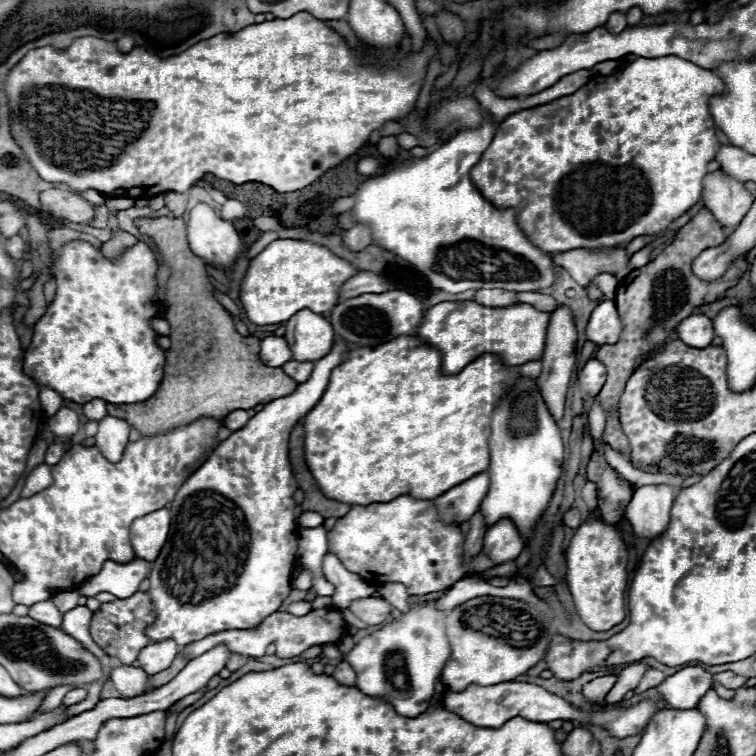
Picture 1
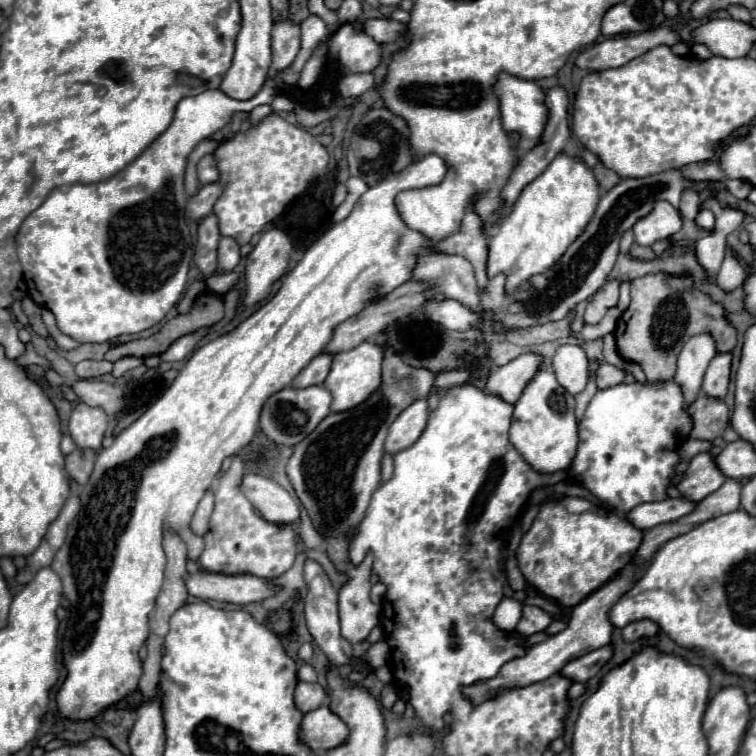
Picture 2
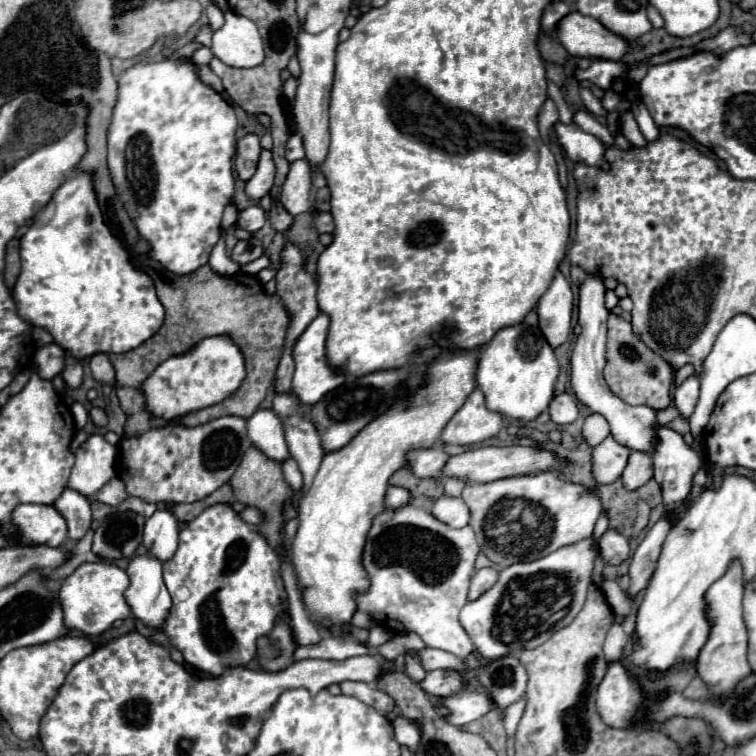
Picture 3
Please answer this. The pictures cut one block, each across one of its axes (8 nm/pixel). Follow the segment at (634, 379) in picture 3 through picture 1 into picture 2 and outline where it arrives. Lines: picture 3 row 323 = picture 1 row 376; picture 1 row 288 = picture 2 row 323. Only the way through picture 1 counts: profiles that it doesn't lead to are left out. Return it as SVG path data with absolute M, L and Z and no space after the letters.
M650 274L638 280L632 280L632 302L628 310L622 312L618 326L614 330L618 354L632 364L640 364L648 382L668 382L672 380L672 370L676 368L676 358L682 346L696 334L712 334L716 342L716 352L730 352L736 344L736 330L728 324L724 316L724 308L714 304L706 294L692 288L690 278L666 276L666 274Z

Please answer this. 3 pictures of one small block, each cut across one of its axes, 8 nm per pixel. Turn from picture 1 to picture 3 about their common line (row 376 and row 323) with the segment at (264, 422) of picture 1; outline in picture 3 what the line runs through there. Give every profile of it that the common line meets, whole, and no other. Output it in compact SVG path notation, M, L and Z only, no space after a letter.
M320 312L292 346L292 358L294 358L294 364L296 364L294 378L292 378L292 392L294 392L294 396L298 398L300 404L316 404L322 396L326 396L330 390L334 390L338 384L342 384L346 380L344 374L334 372L326 362L324 350L326 350L328 324L330 324L330 318L324 312Z

